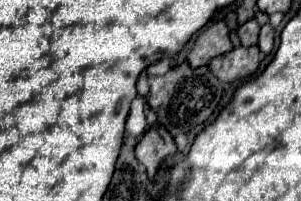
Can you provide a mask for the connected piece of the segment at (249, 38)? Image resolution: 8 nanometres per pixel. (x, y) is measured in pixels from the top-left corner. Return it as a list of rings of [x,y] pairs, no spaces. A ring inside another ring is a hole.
[[[249,19],[245,21],[241,27],[239,27],[239,39],[241,39],[241,45],[249,47],[249,45],[257,45],[257,37],[259,37],[259,23],[255,19]]]

